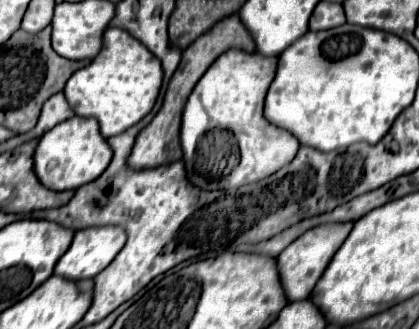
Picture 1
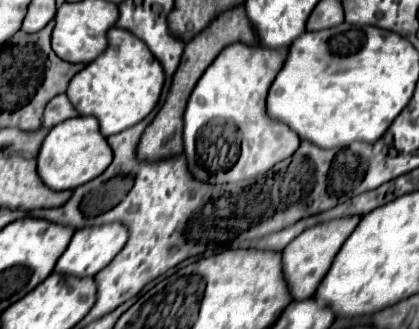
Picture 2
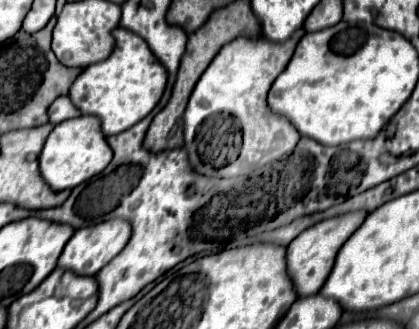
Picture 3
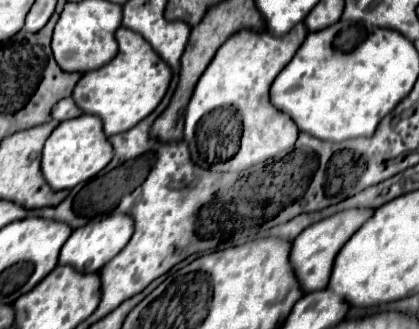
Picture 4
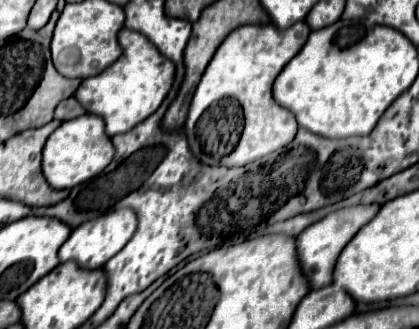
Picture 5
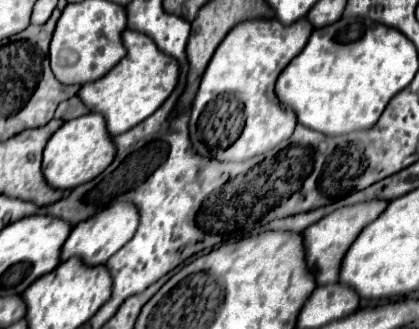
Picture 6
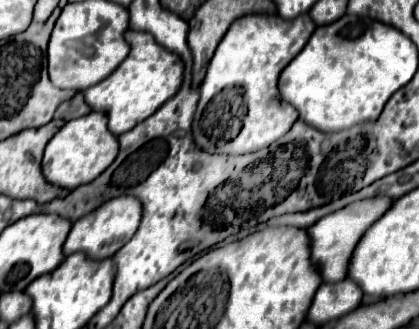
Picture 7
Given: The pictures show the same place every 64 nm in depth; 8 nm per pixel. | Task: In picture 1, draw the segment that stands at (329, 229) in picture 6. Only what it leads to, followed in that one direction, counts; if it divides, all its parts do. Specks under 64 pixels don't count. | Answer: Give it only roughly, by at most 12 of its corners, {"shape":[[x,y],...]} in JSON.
{"shape":[[354,222],[316,226],[278,256],[290,302],[312,294]]}

